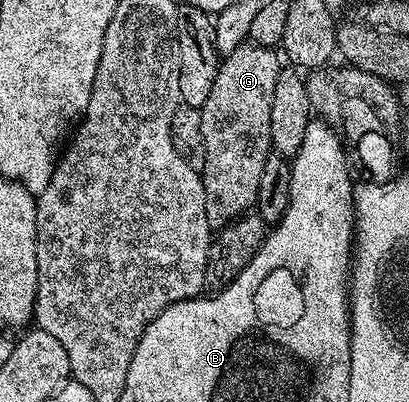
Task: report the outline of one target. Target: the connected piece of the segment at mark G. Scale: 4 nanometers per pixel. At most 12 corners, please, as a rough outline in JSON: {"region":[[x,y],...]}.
{"region":[[274,48],[221,57],[200,112],[212,226],[258,203]]}

